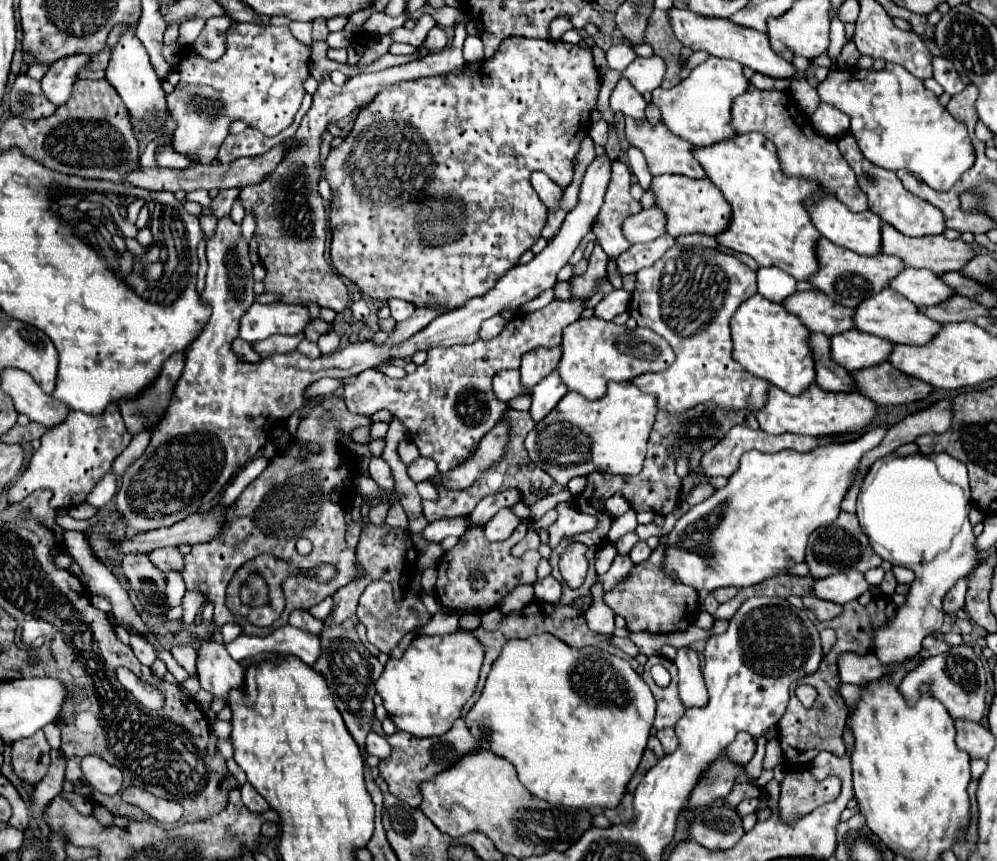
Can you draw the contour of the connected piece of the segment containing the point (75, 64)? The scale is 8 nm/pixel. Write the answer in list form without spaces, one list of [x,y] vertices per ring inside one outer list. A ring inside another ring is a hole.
[[[75,54],[75,56],[65,56],[49,66],[45,72],[41,86],[45,96],[55,104],[63,106],[71,98],[71,86],[77,80],[77,74],[91,64],[91,56],[87,54]]]

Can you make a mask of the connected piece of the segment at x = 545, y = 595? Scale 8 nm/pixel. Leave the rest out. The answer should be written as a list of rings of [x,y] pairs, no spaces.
[[[547,576],[547,578],[535,582],[535,598],[541,602],[555,604],[555,602],[559,602],[561,594],[563,594],[563,586],[553,576]]]

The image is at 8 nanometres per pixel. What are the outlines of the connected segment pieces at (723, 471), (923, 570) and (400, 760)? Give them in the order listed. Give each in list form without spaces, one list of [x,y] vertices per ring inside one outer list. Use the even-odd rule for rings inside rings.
[[[733,426],[721,442],[717,442],[709,452],[703,454],[703,458],[701,458],[701,472],[707,474],[707,476],[725,476],[725,478],[729,478],[737,470],[741,454],[745,454],[745,452],[749,452],[753,448],[761,450],[761,452],[779,452],[779,450],[785,450],[785,448],[803,452],[803,450],[811,450],[815,446],[817,446],[817,440],[813,436],[801,436],[801,434],[779,434],[779,436],[773,436],[773,434],[763,432],[761,428],[759,430],[751,430],[747,426]]]
[[[965,522],[959,534],[953,538],[953,544],[949,550],[941,552],[933,562],[927,564],[913,564],[915,580],[911,584],[911,590],[907,594],[907,604],[897,608],[897,616],[883,628],[875,632],[875,654],[883,664],[895,664],[903,662],[905,658],[915,656],[921,650],[921,642],[925,636],[939,632],[943,624],[943,610],[941,602],[943,596],[955,586],[957,580],[967,578],[975,566],[979,564],[979,550],[975,546],[975,534],[973,534],[973,524]]]
[[[459,718],[453,728],[443,734],[443,736],[431,736],[431,738],[415,738],[413,734],[407,734],[407,732],[401,732],[397,730],[395,734],[387,736],[387,742],[391,744],[393,752],[389,758],[381,760],[379,764],[379,772],[381,772],[381,778],[387,782],[389,786],[389,792],[393,796],[397,796],[399,800],[407,802],[409,806],[419,806],[423,796],[421,796],[421,782],[423,780],[431,780],[433,776],[449,770],[453,764],[457,764],[463,756],[467,754],[473,754],[479,750],[479,742],[475,742],[475,738],[471,738],[463,718]]]

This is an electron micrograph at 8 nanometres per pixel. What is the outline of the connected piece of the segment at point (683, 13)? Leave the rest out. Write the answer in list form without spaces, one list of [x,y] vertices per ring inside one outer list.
[[[671,8],[667,10],[669,14],[669,24],[673,28],[673,34],[679,38],[679,42],[685,48],[691,50],[707,50],[711,56],[719,56],[719,58],[731,58],[737,60],[743,66],[749,66],[755,72],[773,76],[773,78],[791,78],[795,74],[793,64],[789,64],[787,60],[783,60],[781,56],[777,56],[771,46],[769,40],[763,32],[739,26],[735,22],[731,22],[729,18],[709,18],[709,16],[701,16],[701,14],[691,14],[691,10],[685,8]]]

